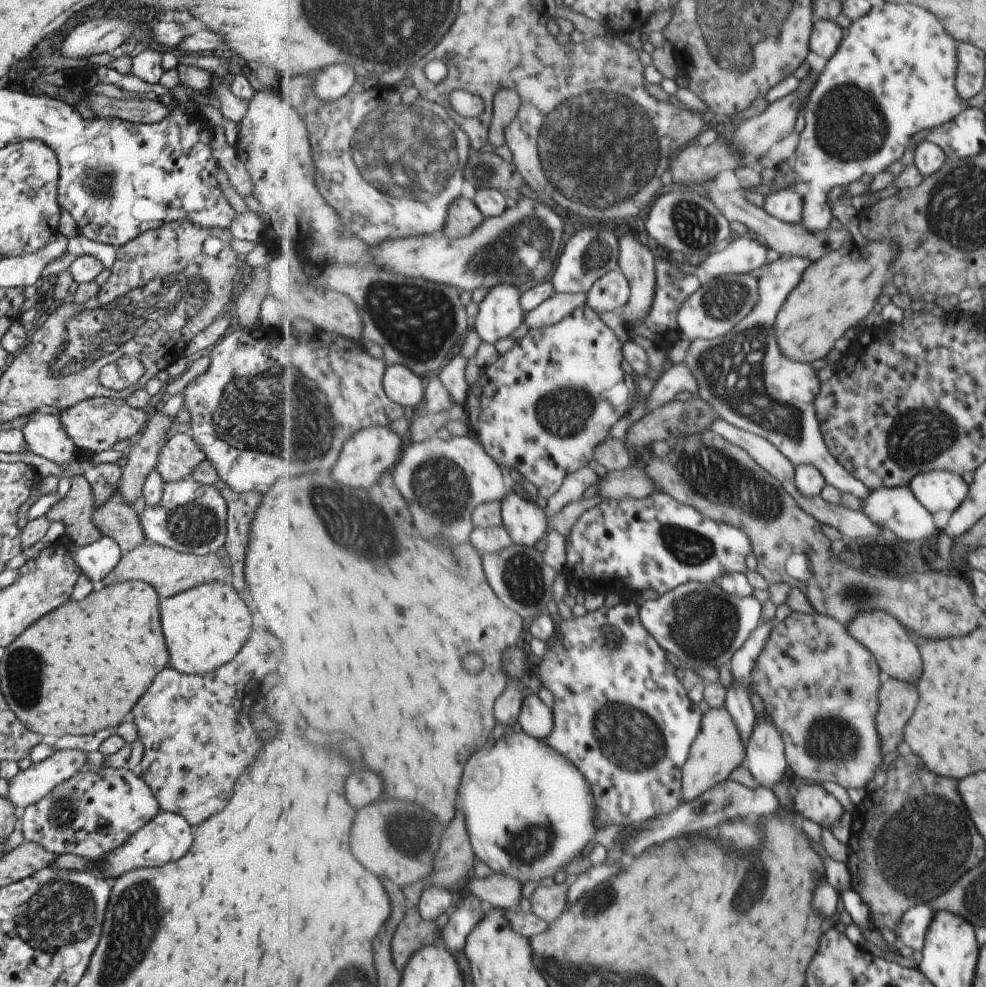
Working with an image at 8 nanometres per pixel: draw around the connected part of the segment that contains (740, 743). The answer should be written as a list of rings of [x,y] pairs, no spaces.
[[[727,707],[710,708],[702,720],[702,732],[694,742],[690,752],[690,760],[684,767],[683,800],[692,801],[705,794],[714,786],[726,781],[731,772],[739,766],[746,766],[748,755],[747,744],[740,733],[734,716]]]

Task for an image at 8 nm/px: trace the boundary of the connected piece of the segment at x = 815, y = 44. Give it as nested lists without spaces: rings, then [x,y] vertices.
[[[819,19],[811,35],[811,50],[828,61],[837,52],[845,33],[833,20]]]

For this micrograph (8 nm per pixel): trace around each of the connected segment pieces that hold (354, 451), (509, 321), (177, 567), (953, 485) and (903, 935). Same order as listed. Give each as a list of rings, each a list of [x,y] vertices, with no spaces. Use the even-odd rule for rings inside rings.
[[[388,426],[363,429],[346,442],[330,476],[338,483],[353,489],[370,489],[387,471],[392,471],[401,460],[403,438]]]
[[[501,283],[491,287],[479,304],[479,312],[473,326],[485,343],[495,344],[501,338],[511,336],[526,320],[526,315],[518,286]]]
[[[145,540],[131,550],[122,551],[118,563],[103,577],[100,584],[104,587],[125,581],[146,582],[162,599],[207,581],[223,580],[223,566],[226,565],[227,561],[219,560],[214,554],[179,553],[175,549]]]
[[[946,470],[919,473],[909,486],[933,514],[941,510],[953,513],[969,496],[969,485],[958,474]]]
[[[928,904],[911,907],[896,926],[895,935],[901,945],[922,952],[926,945],[926,934],[936,917],[936,912]]]

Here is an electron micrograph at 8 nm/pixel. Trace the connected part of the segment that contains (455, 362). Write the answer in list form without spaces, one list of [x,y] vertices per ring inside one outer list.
[[[460,352],[443,367],[439,374],[445,386],[454,396],[455,404],[462,405],[467,400],[470,390],[470,382],[467,378],[469,366],[472,366],[472,361]]]

